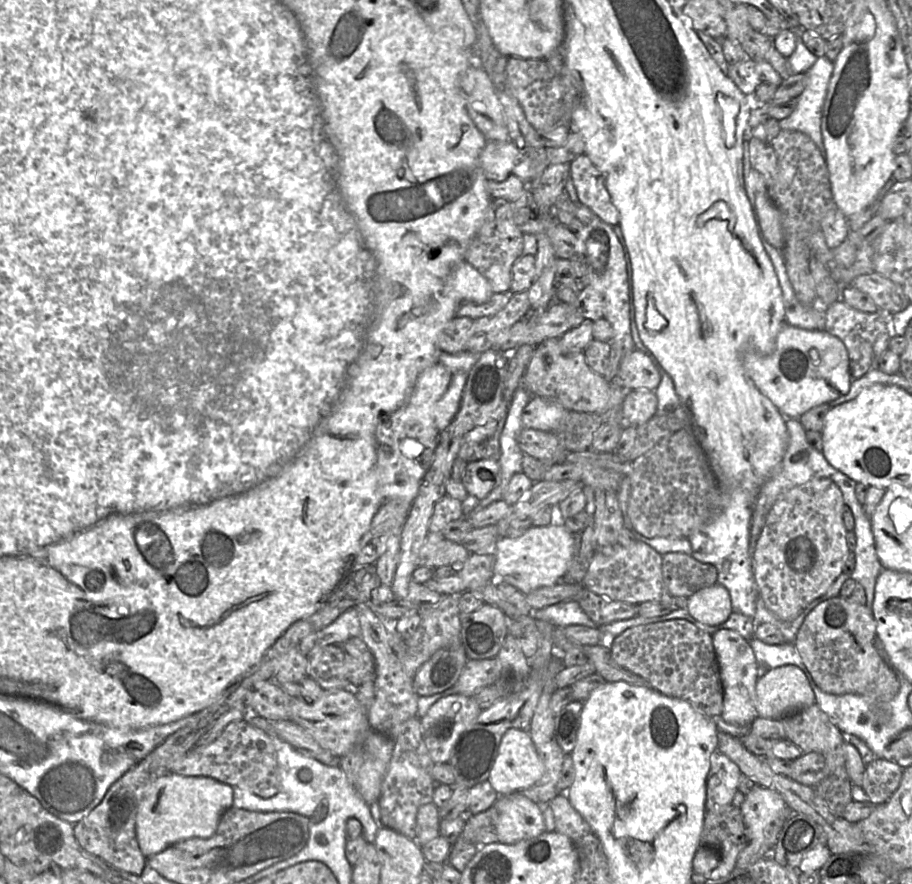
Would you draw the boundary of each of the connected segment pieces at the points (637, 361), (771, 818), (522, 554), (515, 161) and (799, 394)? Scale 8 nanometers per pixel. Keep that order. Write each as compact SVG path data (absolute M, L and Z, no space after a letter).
M635 349L622 359L618 378L629 392L654 391L661 382L661 373L649 355Z
M756 785L740 806L746 826L748 842L768 841L772 825L779 819L788 819L791 814L787 803L776 791Z
M561 521L541 527L529 527L515 537L500 537L495 547L494 573L497 581L505 581L524 594L552 586L567 572L574 550L574 534Z
M487 139L480 162L485 177L490 181L502 182L514 176L530 187L535 178L534 163L512 141Z
M785 324L777 336L773 353L763 355L748 348L742 362L756 386L787 419L798 419L812 407L846 395L852 384L847 349L840 339L826 331Z

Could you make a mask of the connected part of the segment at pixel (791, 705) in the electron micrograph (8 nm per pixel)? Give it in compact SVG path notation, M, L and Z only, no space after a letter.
M784 665L769 669L756 684L756 710L760 718L779 720L816 703L801 669Z

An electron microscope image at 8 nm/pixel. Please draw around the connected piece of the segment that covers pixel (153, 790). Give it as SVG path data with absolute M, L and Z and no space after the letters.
M166 774L146 791L136 815L136 837L146 859L190 838L210 838L224 813L233 807L233 787L205 776Z

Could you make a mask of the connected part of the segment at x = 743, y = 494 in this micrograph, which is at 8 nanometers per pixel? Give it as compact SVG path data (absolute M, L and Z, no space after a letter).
M746 489L724 490L726 507L703 528L704 538L700 551L694 552L688 538L670 539L665 537L647 538L635 532L635 538L642 541L659 554L670 552L691 555L701 563L711 564L717 570L717 583L723 585L729 592L733 612L741 613L754 619L759 590L753 573L753 548L750 543L750 522L755 502L755 493Z

